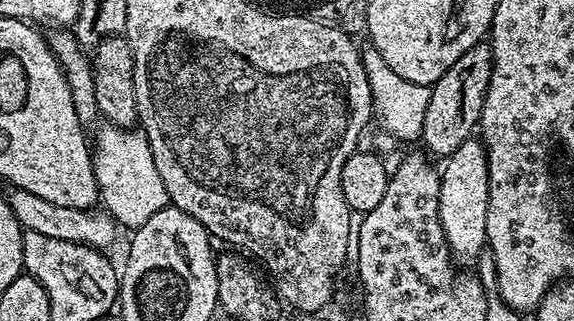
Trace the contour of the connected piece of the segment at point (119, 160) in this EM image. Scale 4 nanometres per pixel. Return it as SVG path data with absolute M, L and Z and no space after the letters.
M113 125L99 126L97 131L98 136L92 139L92 154L101 206L123 228L144 225L152 213L160 213L160 209L170 203L164 181L160 181L160 173L156 170L156 161L152 161L152 149L146 136L141 130Z

